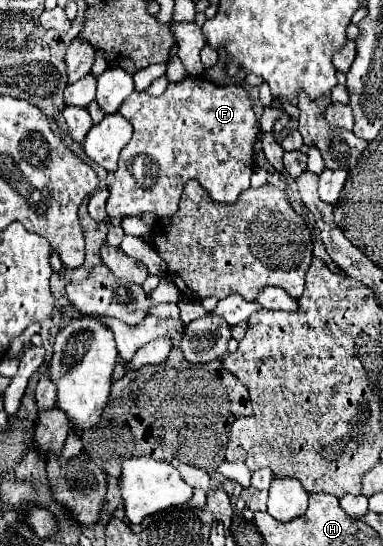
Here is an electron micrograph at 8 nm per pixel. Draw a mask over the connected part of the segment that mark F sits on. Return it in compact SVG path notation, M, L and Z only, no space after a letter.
M187 76L181 82L169 82L161 96L149 96L147 92L133 92L119 106L119 114L133 124L133 138L121 150L119 168L113 172L113 182L109 186L107 214L115 216L139 216L151 212L155 216L171 216L177 210L183 186L187 180L195 178L211 200L219 204L237 202L239 194L249 188L253 142L257 138L257 118L251 106L247 90L239 84L218 86L203 76Z

